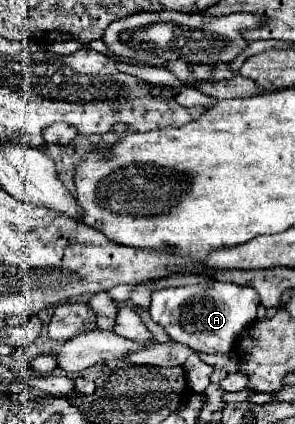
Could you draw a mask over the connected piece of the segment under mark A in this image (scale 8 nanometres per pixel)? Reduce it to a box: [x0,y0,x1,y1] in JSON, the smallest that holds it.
[151,282,259,354]

